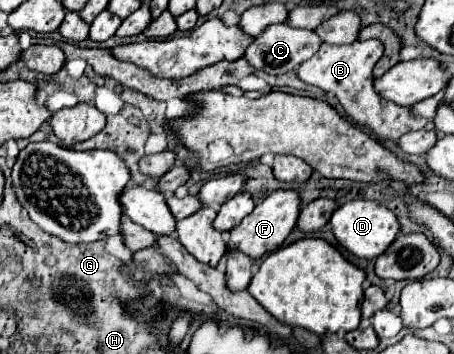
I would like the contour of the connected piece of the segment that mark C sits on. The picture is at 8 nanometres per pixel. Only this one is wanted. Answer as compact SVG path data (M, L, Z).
M275 23L273 27L267 27L265 33L261 33L255 43L245 51L245 57L249 63L269 75L283 75L287 71L297 71L303 61L313 57L321 47L321 37L315 31L309 29L295 29L289 23Z

